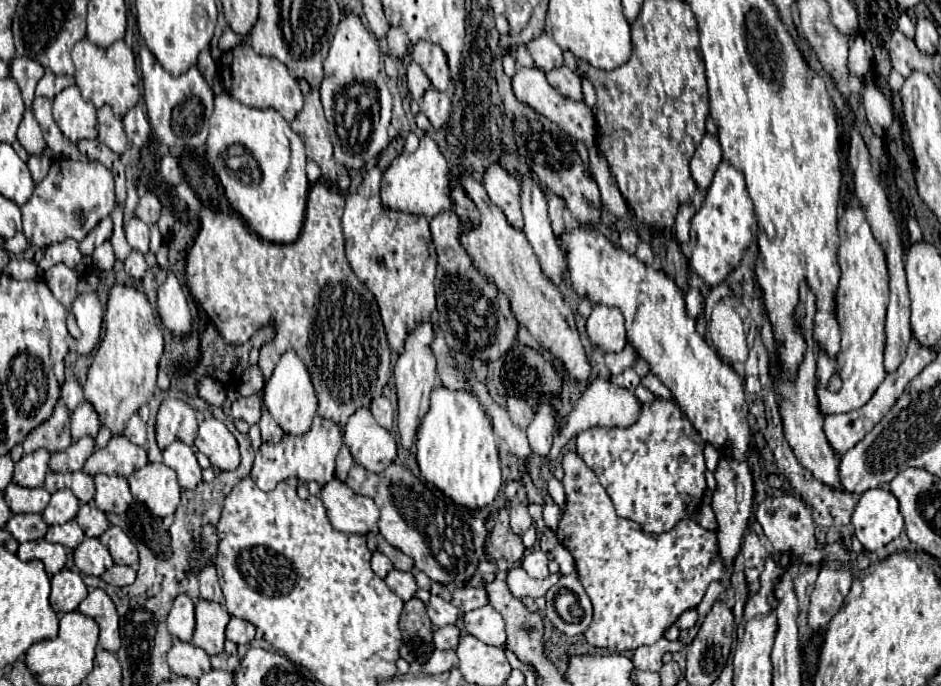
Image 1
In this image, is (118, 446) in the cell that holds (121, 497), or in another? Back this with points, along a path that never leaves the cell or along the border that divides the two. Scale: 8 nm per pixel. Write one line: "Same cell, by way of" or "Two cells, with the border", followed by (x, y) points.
Two cells, with the border (94, 476), (98, 475), (99, 473), (104, 473), (105, 475), (118, 475), (119, 477), (127, 478)

